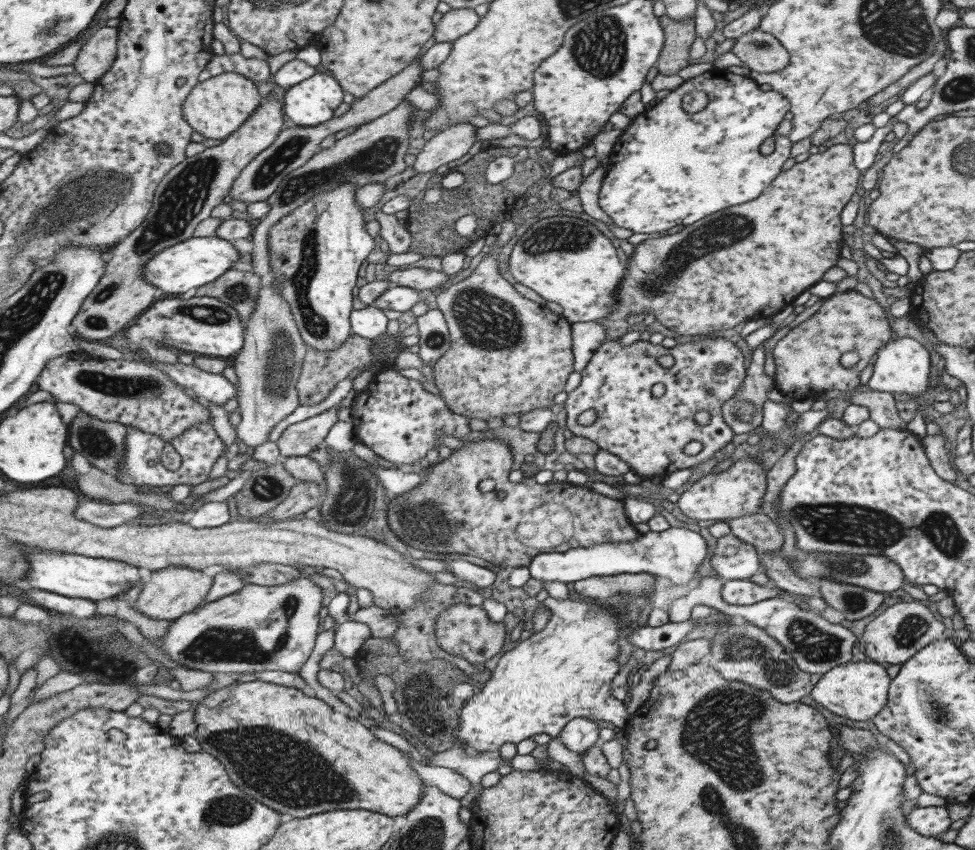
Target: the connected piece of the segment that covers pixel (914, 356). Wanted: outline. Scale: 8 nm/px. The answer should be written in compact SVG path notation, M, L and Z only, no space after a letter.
M899 337L887 341L874 354L873 371L866 386L868 390L888 392L891 394L907 394L911 399L923 394L929 384L929 352L915 339Z

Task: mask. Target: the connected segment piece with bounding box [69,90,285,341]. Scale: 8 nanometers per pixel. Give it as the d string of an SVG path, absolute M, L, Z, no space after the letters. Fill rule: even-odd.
M274 90L271 91L269 97L263 98L258 104L258 107L247 117L247 120L235 132L224 138L223 141L213 147L204 149L201 153L191 157L185 157L185 160L179 164L173 165L169 172L161 178L159 184L155 187L152 196L152 203L146 218L142 224L131 231L127 236L124 236L119 242L111 246L104 275L98 280L98 283L91 289L90 294L86 296L79 307L79 312L73 317L70 324L70 332L77 334L79 338L88 341L98 341L103 338L109 338L115 333L120 333L128 325L133 322L146 308L155 300L156 288L144 281L142 275L143 265L161 252L164 248L183 242L192 237L193 231L198 222L205 220L211 214L211 210L221 203L225 196L230 194L230 188L242 168L259 154L264 148L270 146L279 134L279 131L284 128L282 104L278 99L274 98Z

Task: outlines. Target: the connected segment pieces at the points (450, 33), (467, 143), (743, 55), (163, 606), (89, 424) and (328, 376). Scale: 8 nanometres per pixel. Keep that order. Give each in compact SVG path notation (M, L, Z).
M451 9L449 12L441 16L441 19L434 26L432 35L435 37L435 43L453 42L462 34L469 32L479 17L473 9Z
M461 123L429 135L415 155L412 167L417 172L432 172L442 164L461 158L476 141L475 130L469 123Z
M758 29L747 32L735 39L730 49L743 64L743 72L769 74L785 68L788 54L769 33Z
M167 566L163 570L151 571L149 580L142 584L142 590L132 607L153 620L172 622L178 616L195 610L204 600L204 596L208 593L211 583L212 578L205 576L199 570Z
M79 411L67 428L67 444L83 456L91 467L110 475L118 474L125 453L123 425L99 420Z
M350 332L337 348L330 351L320 351L308 347L302 358L299 376L297 376L294 386L297 391L298 405L322 402L340 380L347 378L347 374L351 374L353 370L357 371L366 364L371 365L376 360L374 344L375 340L366 339Z

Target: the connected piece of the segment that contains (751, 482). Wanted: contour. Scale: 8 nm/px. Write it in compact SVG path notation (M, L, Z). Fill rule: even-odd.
M755 459L737 460L727 470L719 474L708 473L693 482L679 496L676 506L685 516L695 521L723 520L726 522L732 518L757 514L765 493L768 471L761 464L756 463Z

